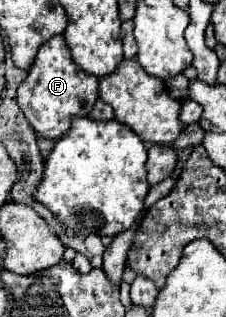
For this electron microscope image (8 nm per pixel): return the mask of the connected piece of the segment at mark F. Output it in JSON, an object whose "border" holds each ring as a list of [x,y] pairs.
{"border":[[[53,36],[39,48],[39,54],[29,70],[27,80],[17,88],[17,102],[25,112],[31,128],[47,140],[59,140],[69,132],[73,116],[89,116],[93,104],[99,98],[99,80],[85,74],[71,60],[71,52],[63,36]]]}

